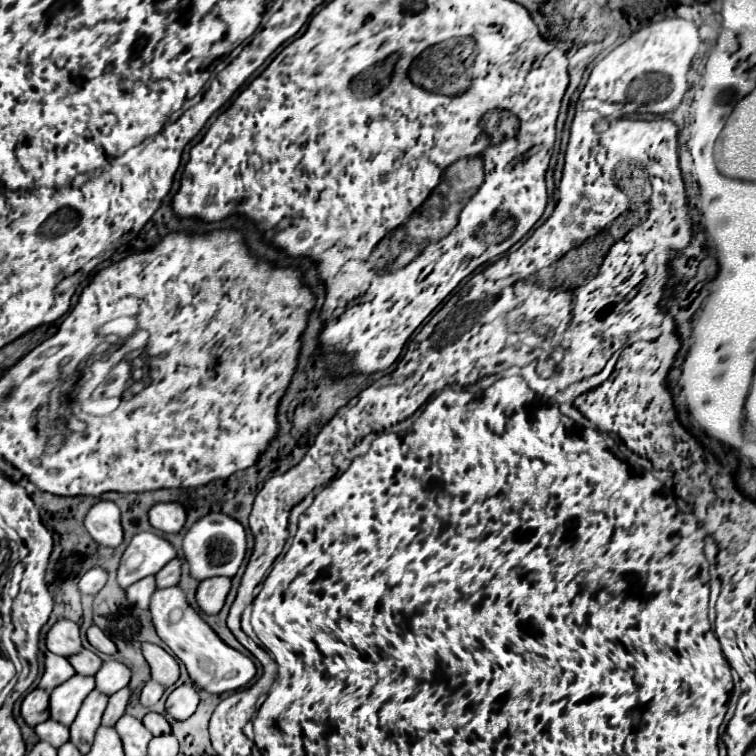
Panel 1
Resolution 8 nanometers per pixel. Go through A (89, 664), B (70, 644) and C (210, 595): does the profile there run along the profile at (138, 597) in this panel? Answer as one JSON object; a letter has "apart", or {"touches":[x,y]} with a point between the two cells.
{"A":"apart","B":"apart","C":"apart"}

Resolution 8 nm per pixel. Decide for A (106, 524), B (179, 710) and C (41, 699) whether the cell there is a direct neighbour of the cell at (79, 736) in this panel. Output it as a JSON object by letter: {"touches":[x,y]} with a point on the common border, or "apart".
{"A":"apart","B":"apart","C":"apart"}

